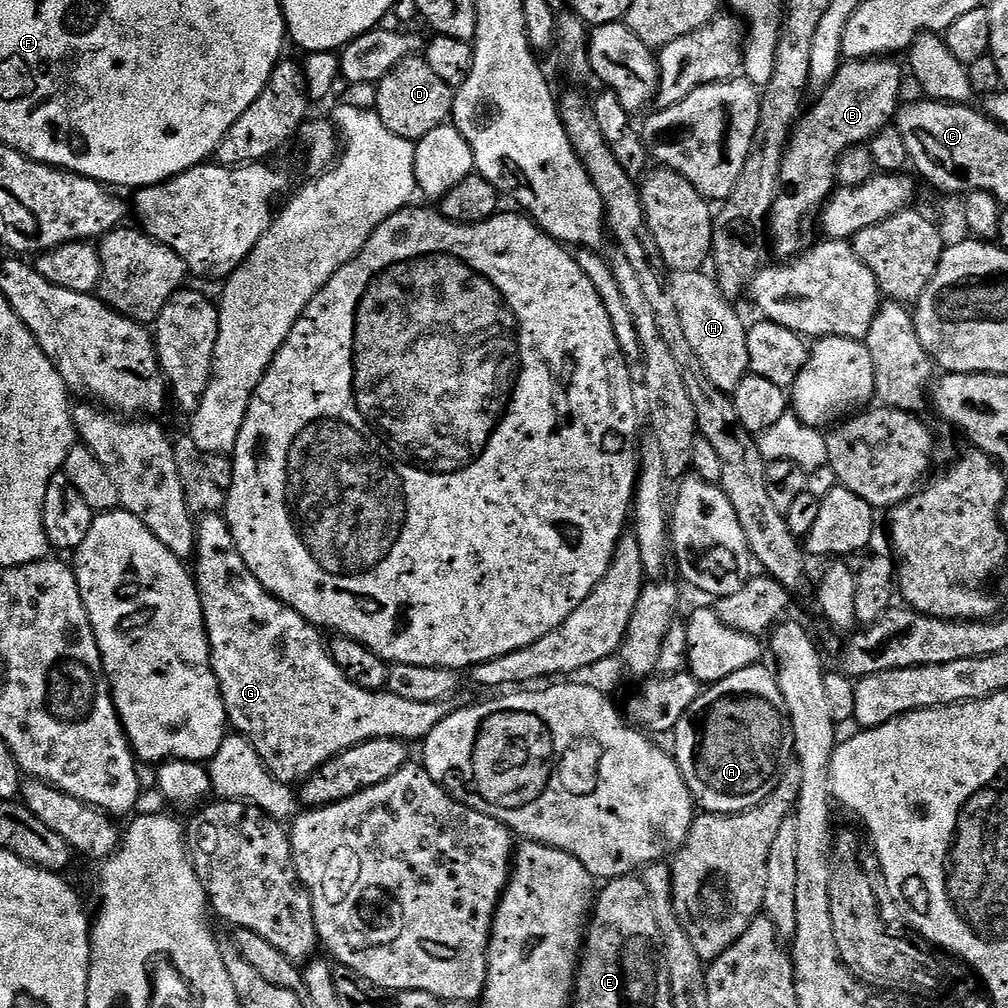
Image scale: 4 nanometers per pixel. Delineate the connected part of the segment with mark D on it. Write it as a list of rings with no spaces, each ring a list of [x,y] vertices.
[[[410,55],[398,62],[379,80],[374,90],[376,90],[374,111],[378,118],[382,118],[386,130],[390,130],[390,134],[398,134],[398,138],[417,142],[435,127],[449,123],[454,89],[446,82],[442,82],[442,78],[438,78],[438,74],[434,74],[434,70],[430,70],[428,63],[419,55]]]

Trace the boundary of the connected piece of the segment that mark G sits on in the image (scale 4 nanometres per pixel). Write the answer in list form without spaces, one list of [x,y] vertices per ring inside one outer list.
[[[213,514],[203,517],[199,521],[196,530],[195,562],[194,579],[196,581],[196,589],[200,595],[202,614],[204,615],[204,631],[208,634],[208,650],[212,654],[212,669],[216,675],[216,681],[220,683],[220,696],[224,699],[224,715],[227,723],[231,727],[233,724],[236,727],[233,729],[251,742],[254,750],[260,755],[260,761],[266,765],[269,774],[276,780],[281,780],[282,783],[289,786],[299,785],[307,780],[312,773],[319,772],[320,767],[328,760],[333,760],[335,756],[350,750],[354,746],[365,744],[367,740],[402,740],[405,742],[416,740],[416,742],[422,742],[428,737],[430,730],[434,730],[434,726],[438,726],[438,722],[445,720],[454,711],[453,705],[443,700],[414,702],[409,699],[400,698],[387,690],[372,691],[370,689],[363,689],[362,686],[356,685],[346,674],[342,674],[342,670],[338,670],[338,666],[334,663],[332,657],[329,656],[325,641],[320,641],[321,633],[316,625],[308,623],[294,609],[283,604],[272,593],[266,591],[258,582],[258,578],[254,578],[254,574],[246,566],[246,562],[242,562],[242,554],[238,554],[238,546],[234,542],[230,526],[223,515]]]

